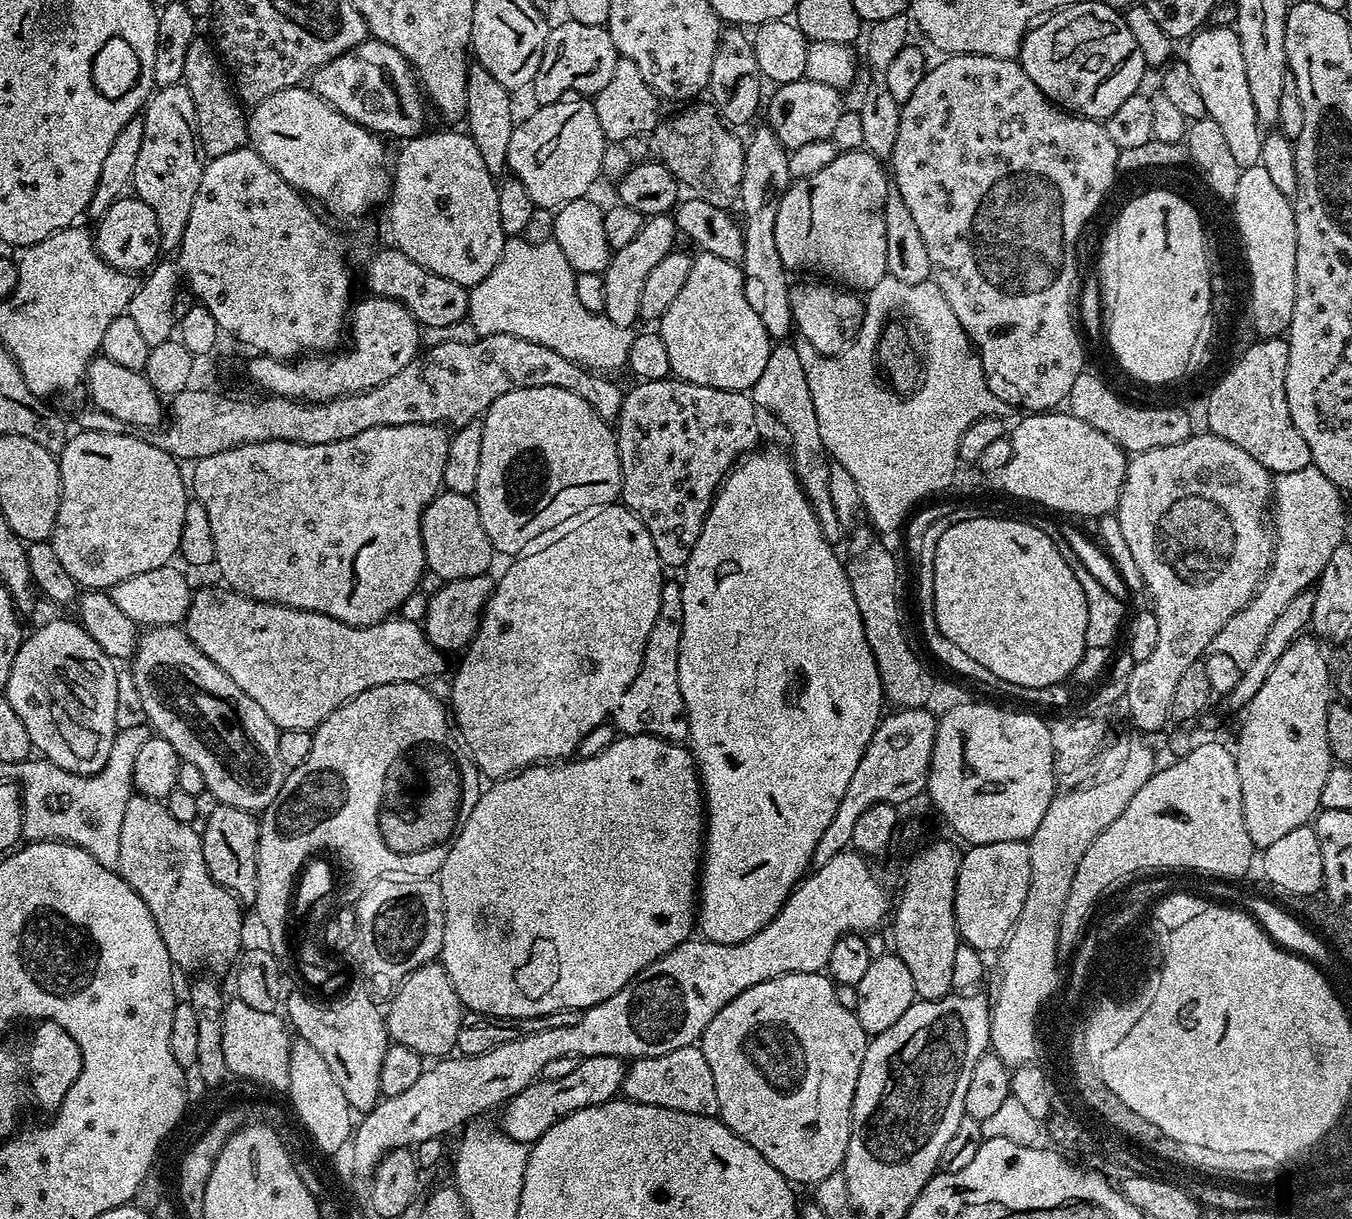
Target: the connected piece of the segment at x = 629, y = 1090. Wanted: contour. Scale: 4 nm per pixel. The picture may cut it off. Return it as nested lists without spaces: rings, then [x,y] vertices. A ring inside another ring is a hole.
[[[696,1044],[670,1050],[670,1054],[633,1059],[624,1069],[622,1092],[627,1099],[639,1104],[653,1104],[699,1116],[717,1115],[714,1074],[710,1074],[710,1062],[706,1062],[706,1054]]]

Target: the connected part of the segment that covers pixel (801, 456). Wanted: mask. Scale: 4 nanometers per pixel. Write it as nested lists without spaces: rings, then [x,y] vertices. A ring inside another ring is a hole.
[[[777,341],[773,343],[771,354],[766,360],[766,367],[758,382],[750,389],[753,404],[761,411],[770,412],[790,436],[790,450],[792,469],[803,493],[806,494],[811,508],[822,527],[823,536],[832,545],[839,545],[844,531],[834,510],[830,497],[830,457],[822,445],[822,438],[818,431],[818,418],[814,409],[814,402],[810,395],[807,367],[796,347],[791,341]]]

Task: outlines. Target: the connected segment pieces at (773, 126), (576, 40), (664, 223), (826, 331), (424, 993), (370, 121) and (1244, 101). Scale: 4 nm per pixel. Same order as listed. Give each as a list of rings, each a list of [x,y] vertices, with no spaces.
[[[811,78],[795,80],[789,84],[779,85],[772,97],[767,97],[766,127],[778,138],[778,142],[786,150],[806,146],[806,142],[827,140],[834,134],[834,126],[838,122],[842,105],[836,97],[836,88],[828,88],[822,82],[814,82]]]
[[[571,18],[565,21],[565,24],[560,24],[557,28],[555,25],[549,31],[542,50],[542,62],[538,62],[538,70],[531,82],[530,93],[532,92],[537,105],[554,102],[567,92],[595,97],[614,74],[618,53],[607,27],[603,24],[586,26]]]
[[[671,215],[650,216],[645,219],[638,234],[626,246],[622,246],[622,250],[613,252],[608,268],[602,275],[606,290],[603,315],[608,316],[614,326],[631,329],[632,323],[640,320],[638,298],[642,298],[642,285],[650,275],[650,270],[654,270],[654,265],[662,262],[662,258],[666,258],[666,254],[673,251],[675,244],[672,243],[675,240],[678,240],[678,229]]]
[[[820,282],[824,284],[796,284],[793,283],[788,290],[788,301],[792,311],[792,323],[795,331],[800,332],[800,336],[816,351],[821,357],[827,358],[835,356],[855,337],[862,318],[866,311],[866,304],[863,299],[860,300],[855,291],[849,290],[843,286],[837,286],[832,282]]]
[[[443,963],[423,964],[401,980],[395,992],[396,997],[393,998],[392,1005],[386,1008],[389,1037],[395,1043],[414,1050],[419,1056],[447,1057],[456,1046],[462,1005]]]
[[[371,38],[363,40],[361,44],[346,50],[344,54],[338,54],[338,58],[318,66],[312,71],[310,87],[334,110],[346,114],[346,118],[350,118],[356,124],[361,124],[363,128],[369,128],[381,137],[397,136],[400,142],[407,142],[413,136],[421,135],[425,131],[426,100],[412,67],[409,66],[407,60],[402,58],[402,54],[398,54],[398,50],[394,50],[394,46],[381,40]]]
[[[1212,24],[1193,33],[1185,45],[1184,61],[1191,81],[1201,95],[1205,115],[1218,123],[1234,162],[1241,170],[1259,163],[1263,133],[1254,114],[1250,88],[1246,81],[1242,48],[1233,27]]]

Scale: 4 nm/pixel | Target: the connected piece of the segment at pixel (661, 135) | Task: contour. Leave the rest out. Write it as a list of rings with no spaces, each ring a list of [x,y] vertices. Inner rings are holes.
[[[710,102],[689,103],[682,112],[668,119],[661,119],[655,130],[650,134],[650,140],[657,154],[659,163],[666,165],[667,170],[684,187],[688,186],[697,199],[709,202],[712,206],[731,209],[739,199],[742,180],[742,166],[745,162],[744,142],[719,116],[719,112]]]

